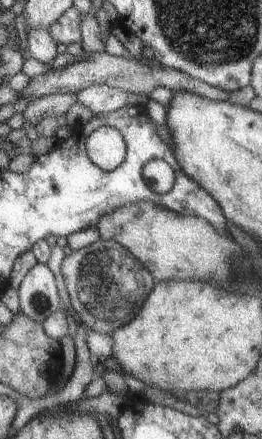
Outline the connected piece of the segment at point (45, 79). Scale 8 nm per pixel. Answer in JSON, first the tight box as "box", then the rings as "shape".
{"box":[22,52,229,104],"shape":[[[107,52],[96,53],[94,57],[87,60],[72,62],[67,67],[56,66],[54,71],[38,75],[30,81],[30,86],[22,92],[29,99],[28,104],[41,98],[58,93],[77,93],[90,85],[108,85],[114,88],[127,90],[136,94],[148,96],[158,86],[169,88],[172,93],[178,91],[190,91],[192,94],[202,95],[204,98],[228,101],[229,92],[224,89],[206,84],[201,80],[192,78],[190,75],[176,69],[149,68],[134,58],[117,57]]]}

